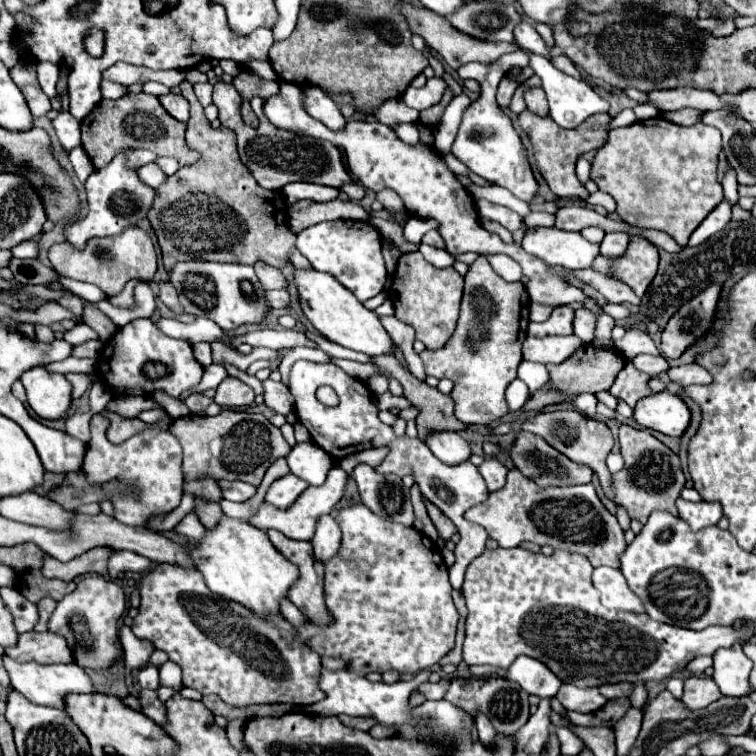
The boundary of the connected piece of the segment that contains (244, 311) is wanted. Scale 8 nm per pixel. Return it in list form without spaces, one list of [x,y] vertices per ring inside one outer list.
[[[187,261],[173,267],[173,271],[169,273],[169,281],[175,285],[185,313],[213,319],[223,331],[233,331],[245,323],[261,325],[263,321],[267,321],[267,313],[271,311],[265,289],[251,265]]]

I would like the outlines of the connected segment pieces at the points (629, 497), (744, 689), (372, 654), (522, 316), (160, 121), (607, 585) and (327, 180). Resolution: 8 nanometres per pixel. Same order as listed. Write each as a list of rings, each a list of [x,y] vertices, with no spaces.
[[[621,425],[617,431],[617,439],[619,439],[621,455],[625,459],[625,467],[613,475],[613,485],[617,495],[613,503],[625,507],[629,517],[639,519],[641,523],[645,523],[649,513],[655,509],[663,509],[677,515],[675,501],[679,497],[679,491],[685,485],[685,475],[681,471],[679,457],[645,429]]]
[[[741,643],[723,647],[713,655],[713,679],[719,685],[723,695],[743,697],[749,693],[749,671],[753,663],[743,653]]]
[[[351,505],[341,509],[337,523],[343,531],[341,551],[331,563],[325,565],[325,601],[333,613],[329,627],[303,625],[299,635],[319,655],[331,655],[345,659],[355,673],[383,673],[395,669],[399,673],[417,673],[429,669],[441,661],[455,645],[455,631],[459,613],[451,599],[451,583],[447,577],[447,565],[437,545],[413,527],[403,527],[389,519],[379,519],[365,505]]]
[[[479,257],[469,265],[455,333],[445,347],[437,351],[425,349],[421,353],[427,375],[437,379],[447,377],[455,383],[451,397],[459,421],[469,425],[491,425],[509,411],[505,389],[517,377],[517,367],[523,361],[521,343],[527,337],[527,323],[529,299],[527,295],[521,295],[521,283],[501,279],[485,257]]]
[[[127,93],[119,99],[101,99],[99,105],[81,121],[81,141],[91,163],[101,169],[105,167],[121,149],[151,149],[159,157],[177,157],[181,165],[189,165],[189,149],[185,145],[187,123],[177,121],[167,111],[155,95],[149,93]]]
[[[597,567],[593,571],[593,585],[601,595],[601,603],[611,609],[643,613],[641,599],[629,589],[623,573],[613,567]]]
[[[215,83],[213,89],[213,103],[219,109],[219,121],[223,127],[235,131],[237,135],[237,145],[239,145],[239,155],[243,163],[251,169],[255,175],[257,183],[265,189],[281,189],[287,183],[293,181],[307,181],[307,183],[319,183],[319,185],[331,185],[331,187],[341,187],[343,183],[349,183],[351,177],[347,175],[343,163],[341,163],[341,153],[335,145],[331,143],[319,143],[307,137],[297,137],[289,131],[281,131],[271,125],[271,121],[257,111],[259,117],[259,129],[247,127],[239,115],[239,105],[241,97],[237,89],[231,83]]]

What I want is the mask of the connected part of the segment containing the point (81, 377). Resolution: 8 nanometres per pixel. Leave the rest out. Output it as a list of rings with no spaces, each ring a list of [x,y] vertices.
[[[67,373],[65,377],[67,377],[67,379],[71,381],[71,385],[73,385],[73,397],[75,397],[75,399],[81,397],[81,395],[91,387],[91,383],[93,383],[91,375],[85,375],[85,373]]]

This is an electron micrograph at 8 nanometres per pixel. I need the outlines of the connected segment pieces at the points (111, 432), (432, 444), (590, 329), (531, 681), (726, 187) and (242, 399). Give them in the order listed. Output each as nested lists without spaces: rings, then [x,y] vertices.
[[[101,411],[101,415],[109,419],[107,439],[113,443],[121,443],[149,427],[149,423],[143,423],[141,419],[121,419],[117,413],[111,413],[111,411]]]
[[[441,431],[429,435],[427,447],[435,457],[439,457],[447,465],[459,465],[471,457],[469,443],[459,433],[453,431]]]
[[[577,309],[575,311],[575,323],[573,323],[573,329],[575,329],[575,335],[583,341],[591,341],[595,337],[595,323],[597,323],[597,313],[589,311],[589,309]]]
[[[519,657],[509,669],[507,669],[507,679],[519,683],[525,691],[539,695],[541,697],[541,663],[529,657]]]
[[[731,165],[727,167],[727,171],[725,171],[725,175],[723,175],[721,185],[723,185],[723,191],[725,191],[727,201],[735,205],[735,201],[739,199],[739,195],[737,195],[737,187],[739,187],[739,185],[737,185],[737,175],[735,175],[735,169],[733,169]]]
[[[235,377],[223,379],[215,393],[215,403],[221,407],[229,407],[229,409],[247,407],[253,403],[253,399],[255,399],[255,391]]]

